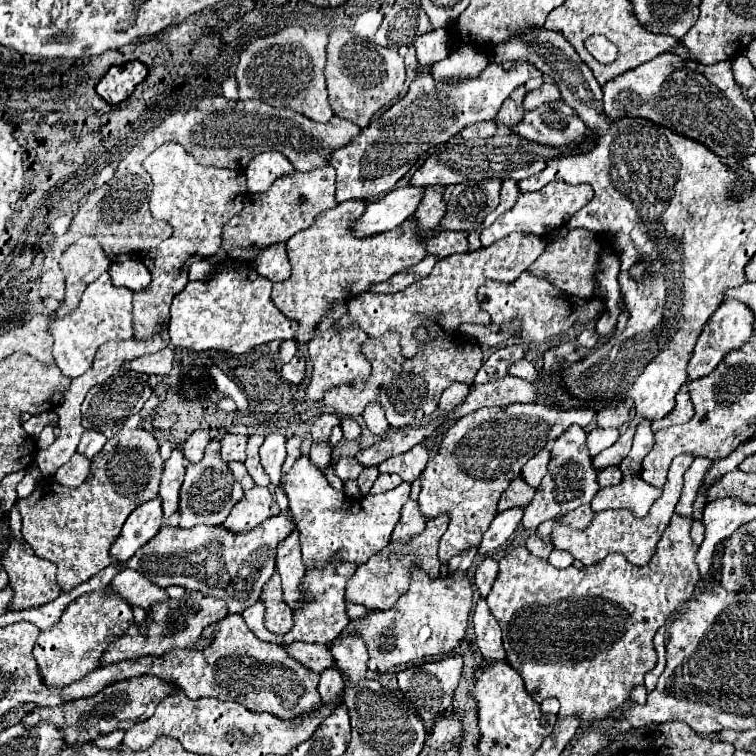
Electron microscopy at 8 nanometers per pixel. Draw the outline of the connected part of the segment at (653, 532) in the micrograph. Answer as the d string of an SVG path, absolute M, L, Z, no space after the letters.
M682 453L672 461L670 471L668 471L668 481L662 489L662 495L654 501L654 505L646 517L638 519L628 509L608 509L608 511L596 513L594 521L582 531L570 529L566 525L556 525L554 539L552 539L554 547L572 553L572 557L582 561L584 565L594 565L610 553L622 553L632 565L646 565L654 555L654 549L656 549L656 543L658 543L662 531L666 529L666 525L670 523L670 517L674 515L674 509L680 501L682 485L684 485L684 473L692 465L692 461L694 461L694 453Z

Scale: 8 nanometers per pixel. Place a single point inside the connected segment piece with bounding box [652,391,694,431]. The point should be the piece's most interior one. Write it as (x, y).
(683, 411)

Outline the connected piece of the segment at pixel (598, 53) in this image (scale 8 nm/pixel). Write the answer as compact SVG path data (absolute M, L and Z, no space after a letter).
M590 35L584 41L584 45L596 57L596 61L600 61L600 63L612 63L618 55L616 45L602 35Z

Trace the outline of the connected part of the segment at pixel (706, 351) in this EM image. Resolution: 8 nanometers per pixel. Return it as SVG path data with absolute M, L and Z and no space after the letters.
M726 299L718 307L718 311L710 317L710 321L706 323L702 335L698 337L698 343L694 347L694 355L692 355L692 359L688 363L688 377L690 377L690 381L712 373L718 367L718 363L722 361L722 357L726 357L728 351L738 349L738 347L742 347L742 343L750 341L752 331L754 331L754 313L752 313L752 309L748 305L744 305L742 301Z

